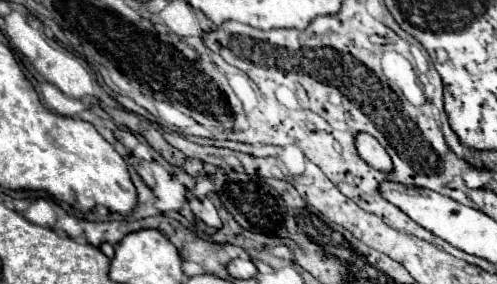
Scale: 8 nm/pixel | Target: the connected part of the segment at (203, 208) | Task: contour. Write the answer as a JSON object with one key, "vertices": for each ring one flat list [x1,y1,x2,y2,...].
{"vertices":[[192,196,192,198,188,200,188,204,190,204,194,216,200,218,204,224,208,224,208,226,212,226,212,228,220,228,220,226,222,226,218,212,216,212,214,204,212,204,208,198,196,198,196,196]]}

